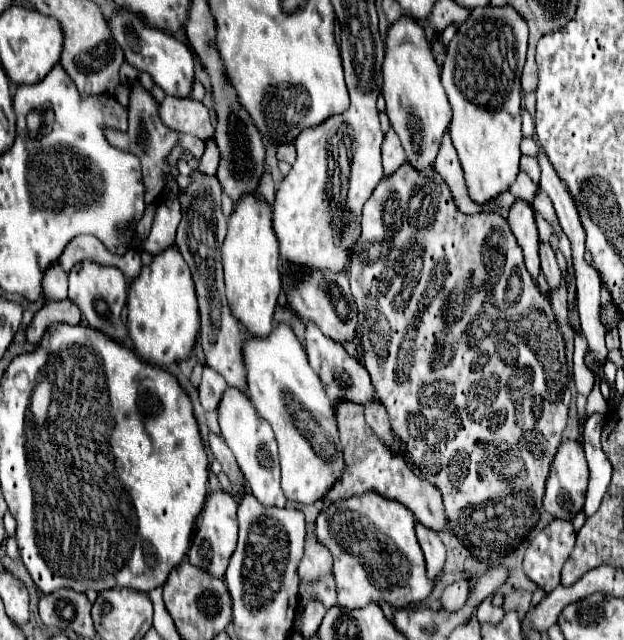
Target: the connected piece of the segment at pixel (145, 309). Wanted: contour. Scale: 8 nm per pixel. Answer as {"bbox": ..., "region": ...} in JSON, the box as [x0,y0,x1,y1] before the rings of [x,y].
{"bbox":[128,248,198,368],"region":[[[168,248],[156,254],[150,266],[142,268],[128,290],[128,332],[134,350],[144,362],[166,368],[172,362],[182,362],[192,356],[198,330],[198,304],[190,268],[176,248]]]}

